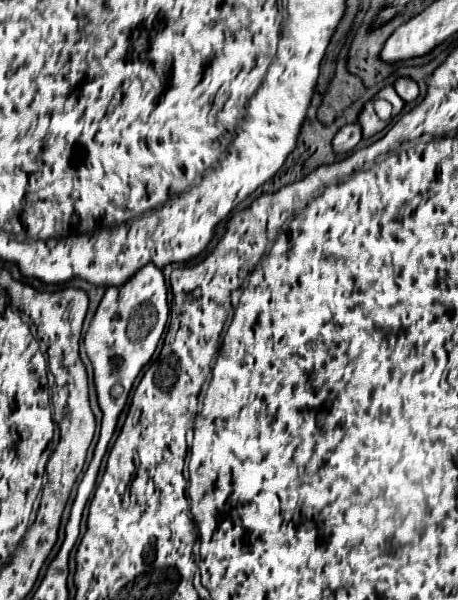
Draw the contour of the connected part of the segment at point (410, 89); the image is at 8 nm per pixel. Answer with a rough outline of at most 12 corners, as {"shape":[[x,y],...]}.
{"shape":[[398,77],[394,89],[406,103],[418,97],[410,77]]}

